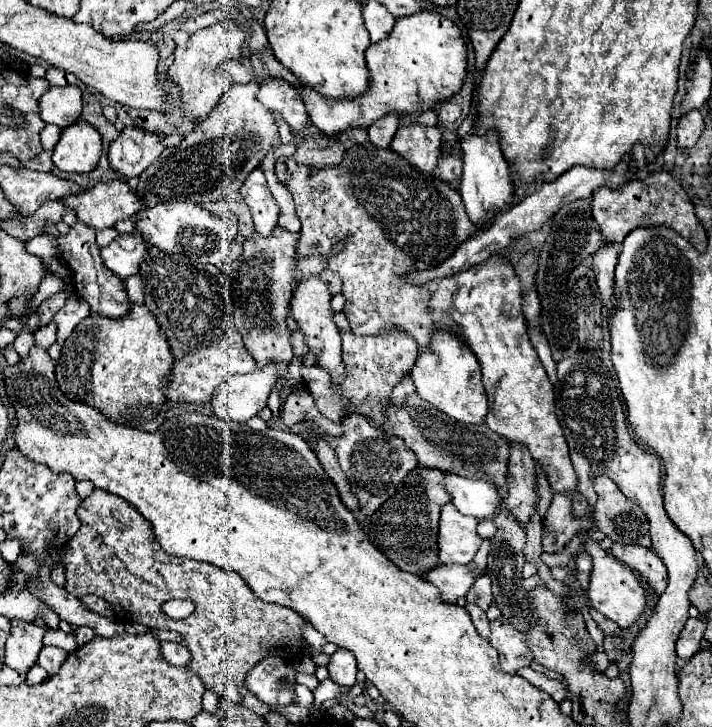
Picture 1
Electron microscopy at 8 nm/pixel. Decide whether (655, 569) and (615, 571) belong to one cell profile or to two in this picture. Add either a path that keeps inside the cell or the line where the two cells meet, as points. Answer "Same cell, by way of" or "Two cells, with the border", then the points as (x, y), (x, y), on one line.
Two cells, with the border (610, 553), (619, 562), (625, 563), (630, 569), (636, 571), (649, 587)

